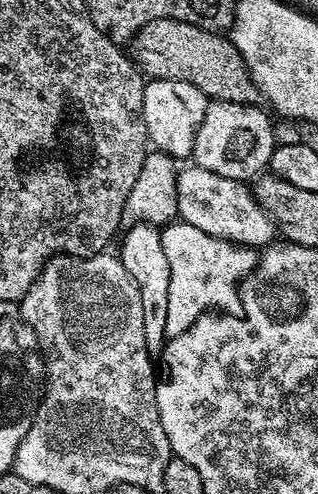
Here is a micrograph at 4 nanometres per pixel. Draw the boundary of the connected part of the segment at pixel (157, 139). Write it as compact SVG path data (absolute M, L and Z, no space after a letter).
M148 79L143 86L143 121L147 127L148 141L166 156L175 157L176 161L188 159L208 103L207 95L197 86L176 80Z

